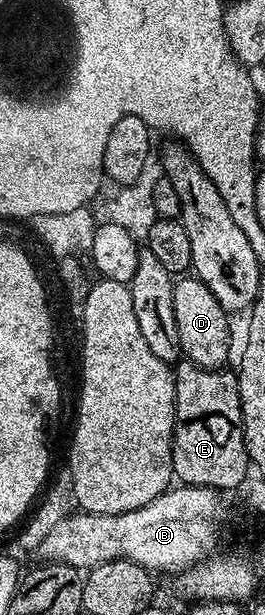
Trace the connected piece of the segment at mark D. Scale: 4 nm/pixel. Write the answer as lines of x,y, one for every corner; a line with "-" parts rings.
188,277
175,283
172,305
180,352
199,367
222,368
231,355
231,323
228,311
221,309
221,301
200,279

